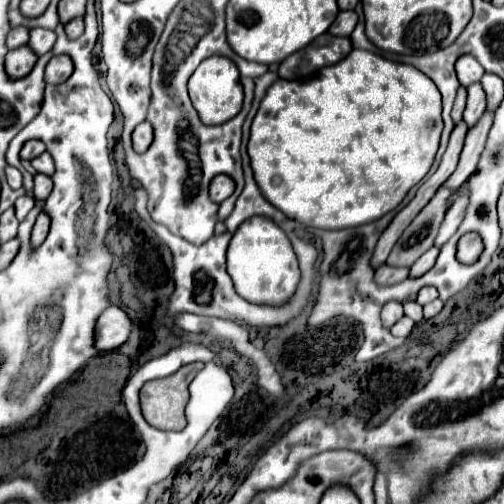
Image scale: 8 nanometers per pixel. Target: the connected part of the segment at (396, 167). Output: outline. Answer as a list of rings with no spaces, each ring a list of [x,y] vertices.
[[[353,50],[347,58],[343,58],[341,62],[337,62],[329,68],[323,68],[321,72],[317,72],[311,78],[305,78],[305,80],[281,80],[279,78],[279,82],[269,88],[269,92],[263,98],[261,108],[253,120],[253,126],[251,126],[249,158],[251,158],[253,174],[257,178],[257,186],[261,186],[261,192],[265,194],[265,198],[269,198],[269,202],[273,202],[273,206],[277,206],[285,216],[289,216],[291,220],[303,222],[307,226],[313,224],[313,228],[331,228],[331,230],[339,230],[339,228],[347,228],[347,226],[353,228],[353,226],[361,226],[361,224],[367,224],[371,220],[385,216],[387,212],[395,210],[403,202],[407,192],[429,172],[433,158],[437,154],[437,148],[439,148],[441,130],[443,130],[441,94],[439,94],[437,86],[433,86],[433,82],[429,82],[429,78],[425,74],[421,74],[415,66],[391,62],[391,60],[385,60],[383,56],[367,52],[367,50]]]

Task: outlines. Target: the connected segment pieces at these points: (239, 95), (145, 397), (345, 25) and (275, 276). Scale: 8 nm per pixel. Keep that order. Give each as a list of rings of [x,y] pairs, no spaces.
[[[211,56],[199,64],[189,80],[189,96],[199,118],[207,126],[219,126],[235,118],[243,106],[243,86],[237,66],[223,56]]]
[[[201,362],[187,364],[175,374],[147,382],[141,392],[141,410],[145,420],[159,430],[183,430],[185,428],[185,404],[189,400],[189,384],[203,368]]]
[[[353,10],[339,12],[335,22],[329,28],[329,34],[333,34],[333,36],[349,36],[353,32],[355,24],[357,24],[357,14]]]
[[[253,216],[235,230],[227,248],[227,274],[231,276],[237,294],[253,304],[285,304],[299,282],[297,256],[287,234],[265,216]]]

